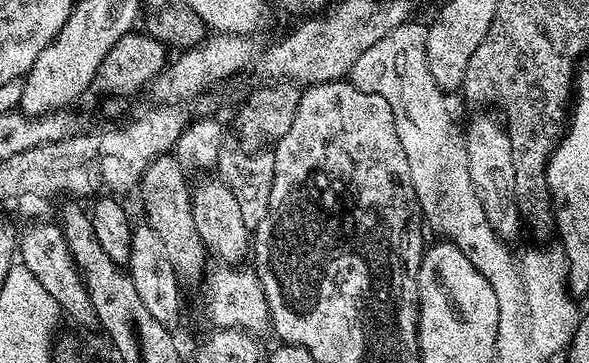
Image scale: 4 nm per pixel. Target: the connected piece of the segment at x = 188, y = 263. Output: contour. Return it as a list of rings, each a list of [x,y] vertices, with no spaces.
[[[176,155],[156,156],[143,174],[139,195],[141,204],[145,207],[144,223],[149,224],[151,230],[155,230],[155,234],[159,234],[163,247],[171,257],[171,266],[175,266],[177,281],[182,286],[189,286],[202,283],[207,272],[207,267],[205,268],[207,251],[203,239],[195,228],[195,217],[192,213],[193,193],[191,183],[189,184],[185,175],[186,169],[181,166]]]

